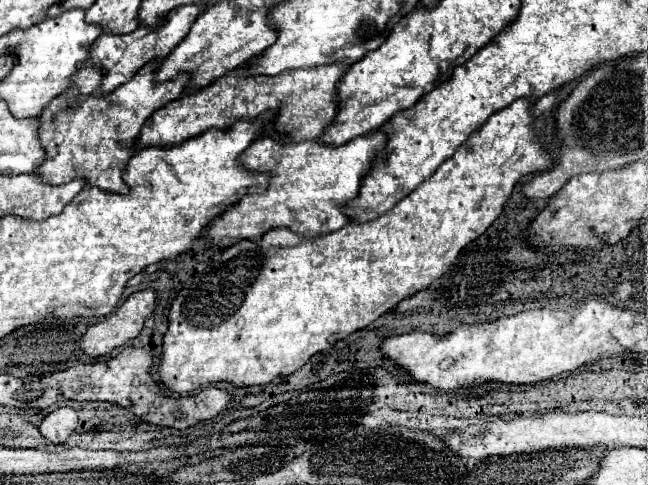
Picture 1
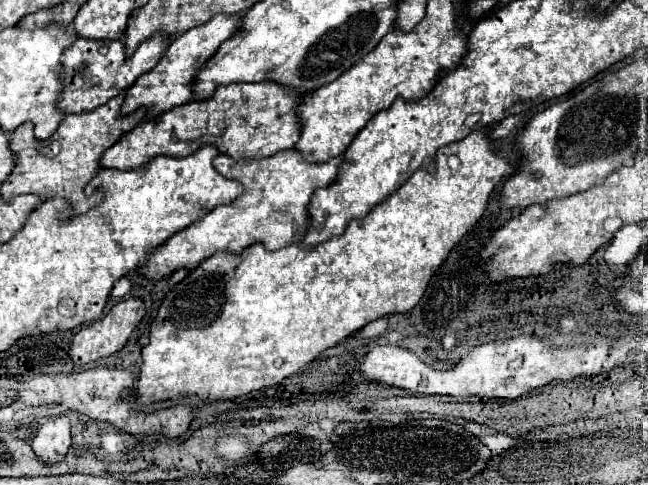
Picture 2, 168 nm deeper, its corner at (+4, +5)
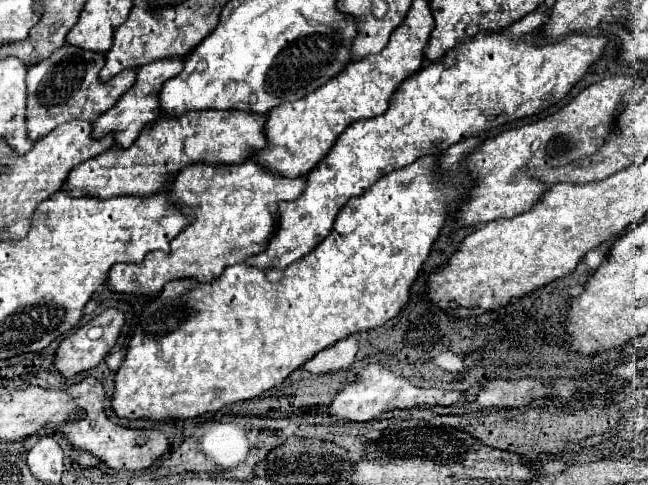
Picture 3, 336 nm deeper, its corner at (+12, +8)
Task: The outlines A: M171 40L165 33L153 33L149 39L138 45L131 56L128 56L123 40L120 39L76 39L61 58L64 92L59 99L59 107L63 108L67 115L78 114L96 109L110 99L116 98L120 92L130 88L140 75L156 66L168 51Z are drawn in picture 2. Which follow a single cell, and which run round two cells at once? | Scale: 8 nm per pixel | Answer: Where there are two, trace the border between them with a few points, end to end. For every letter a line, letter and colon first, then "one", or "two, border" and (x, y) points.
A: one

